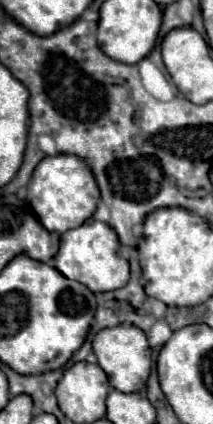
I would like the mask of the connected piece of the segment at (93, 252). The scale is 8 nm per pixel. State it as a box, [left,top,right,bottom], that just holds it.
[52,220,130,292]

